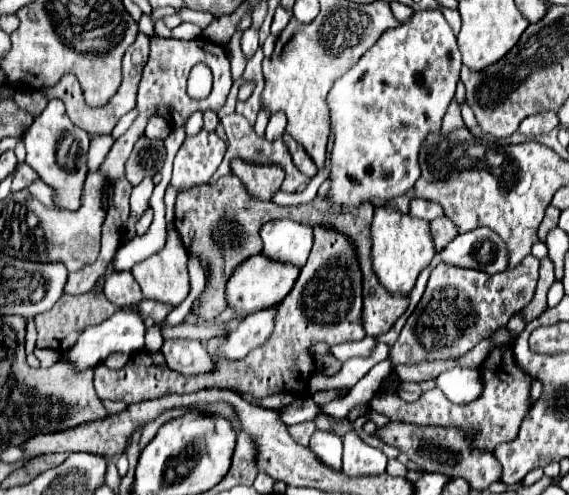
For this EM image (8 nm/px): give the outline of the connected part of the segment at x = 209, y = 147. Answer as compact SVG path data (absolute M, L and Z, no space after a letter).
M200 130L196 136L188 136L174 158L174 170L170 186L176 190L204 184L220 166L226 152L226 142L216 132Z

